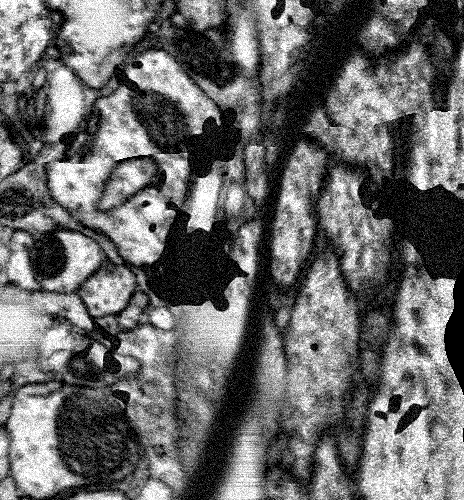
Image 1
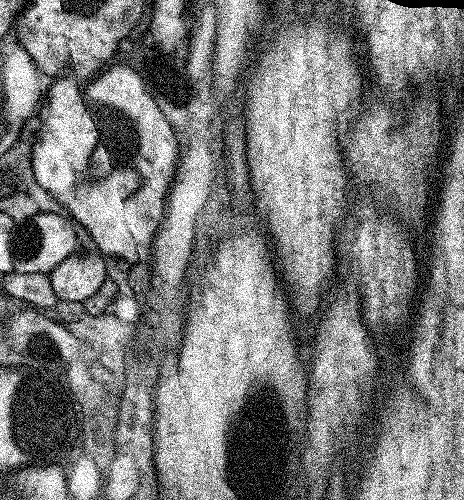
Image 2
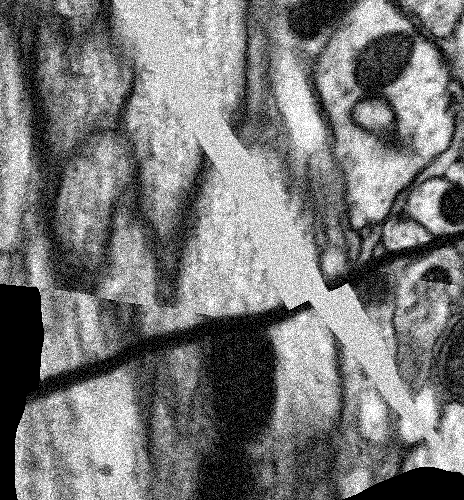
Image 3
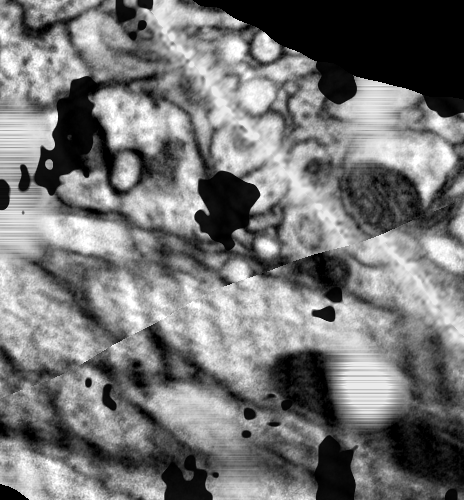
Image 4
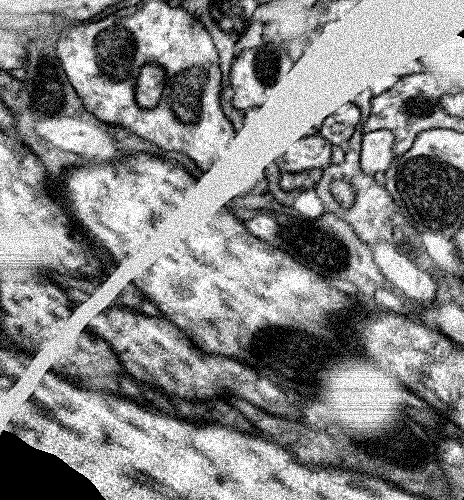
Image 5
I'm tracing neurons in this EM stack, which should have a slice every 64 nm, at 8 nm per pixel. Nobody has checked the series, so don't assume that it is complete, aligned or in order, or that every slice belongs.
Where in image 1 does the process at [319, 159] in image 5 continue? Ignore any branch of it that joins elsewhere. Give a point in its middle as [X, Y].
[107, 291]

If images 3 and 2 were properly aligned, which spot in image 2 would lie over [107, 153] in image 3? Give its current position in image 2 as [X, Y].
[364, 208]

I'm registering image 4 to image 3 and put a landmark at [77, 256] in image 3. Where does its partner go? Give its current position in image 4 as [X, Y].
[163, 455]

